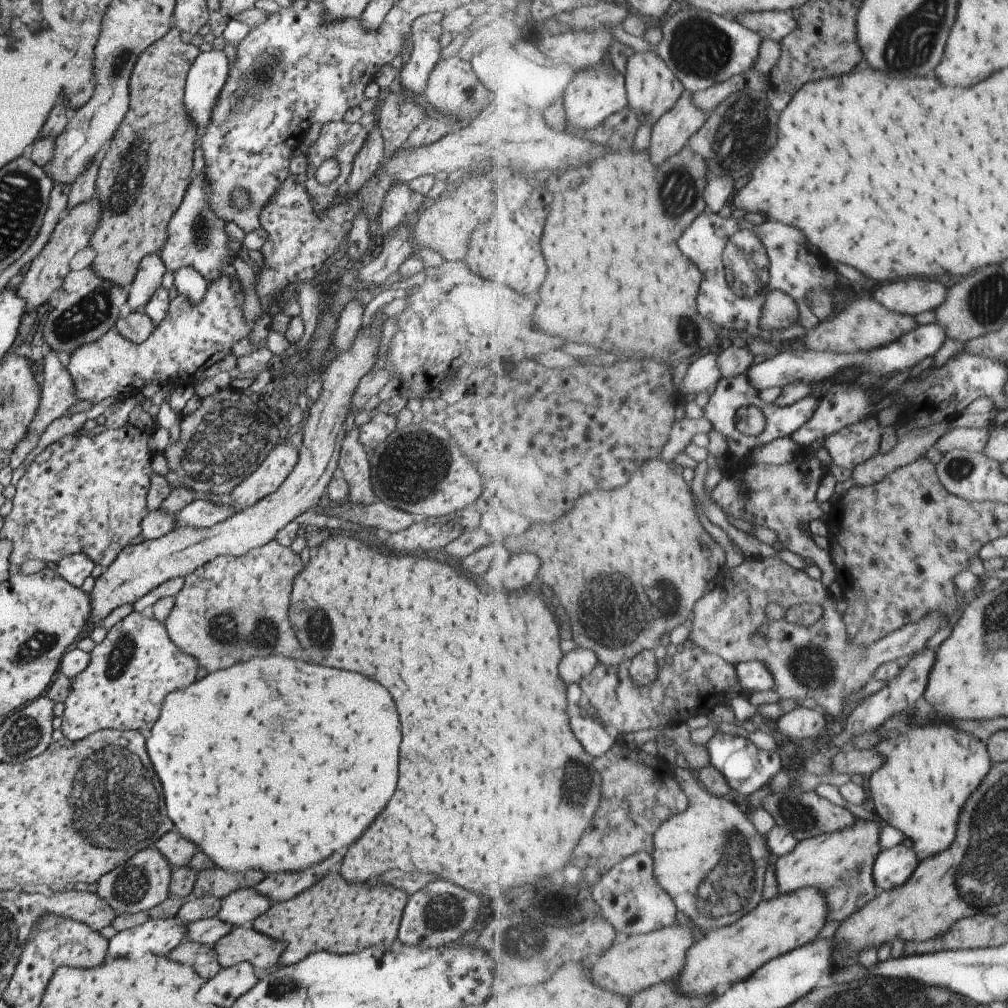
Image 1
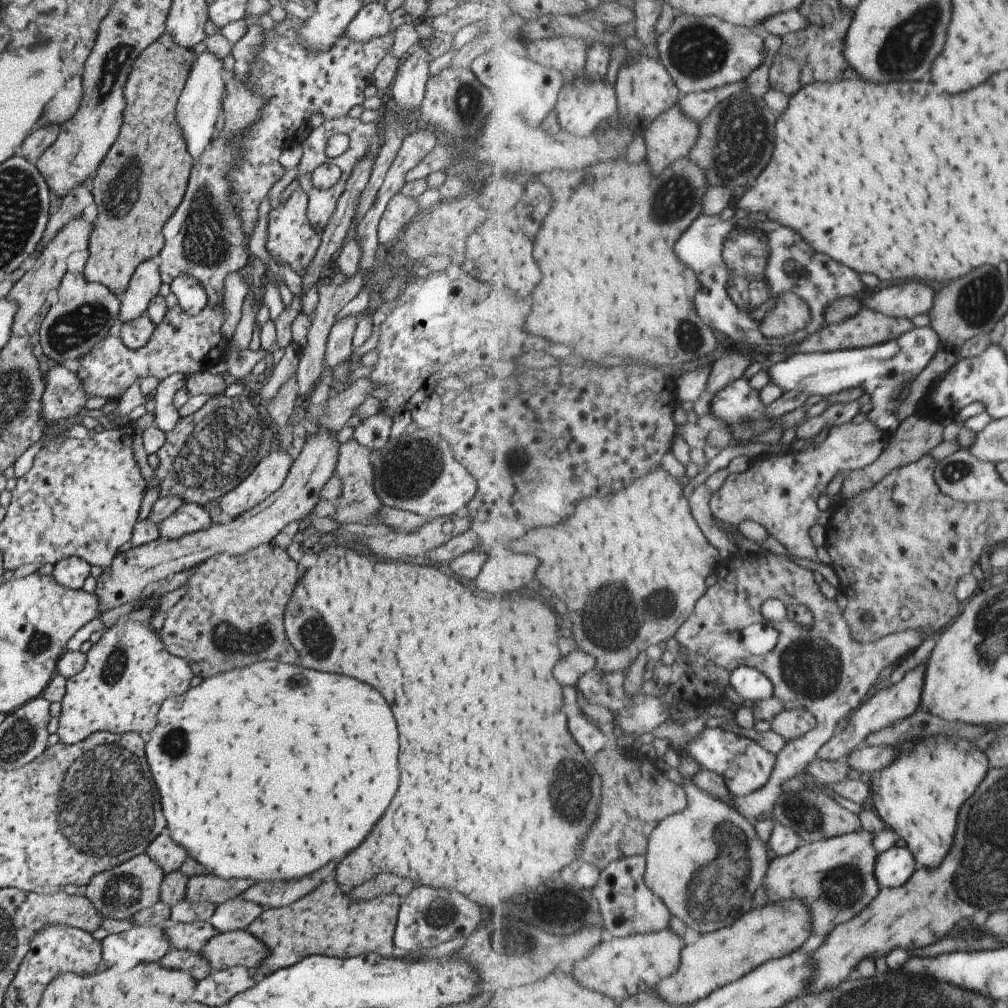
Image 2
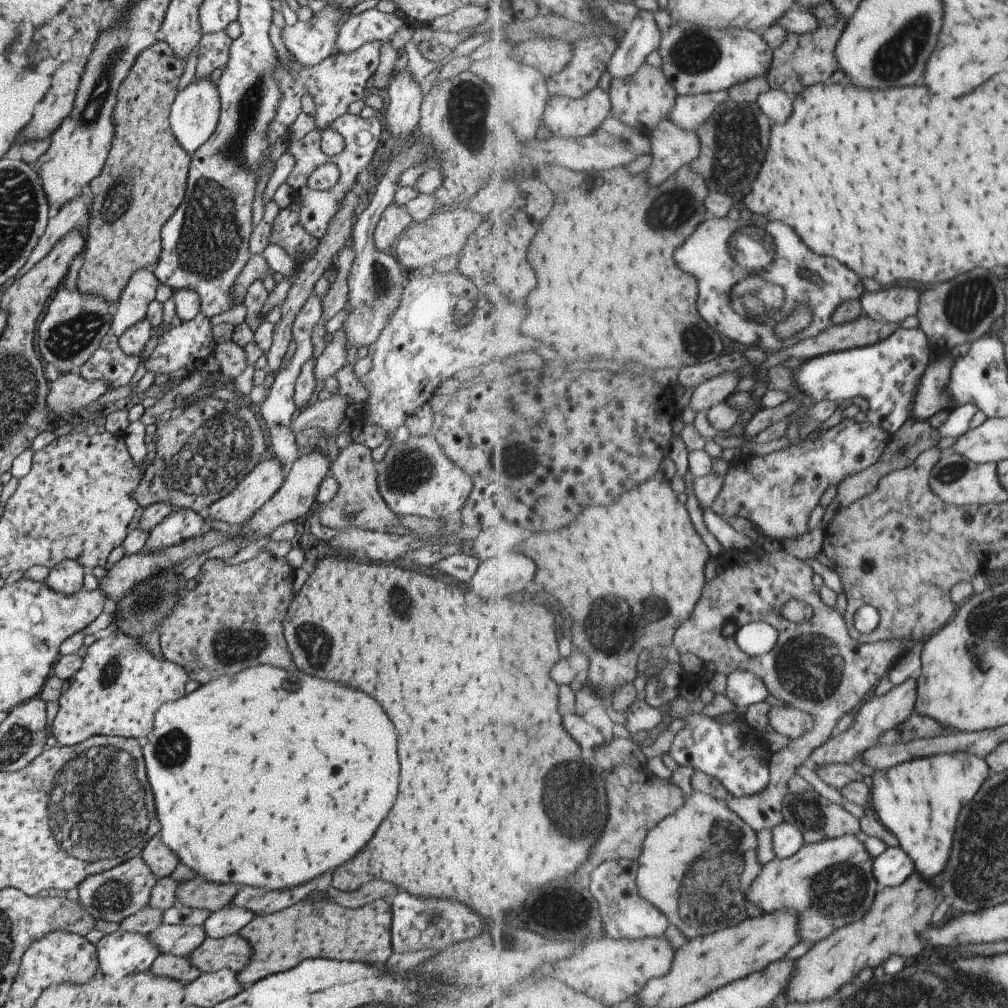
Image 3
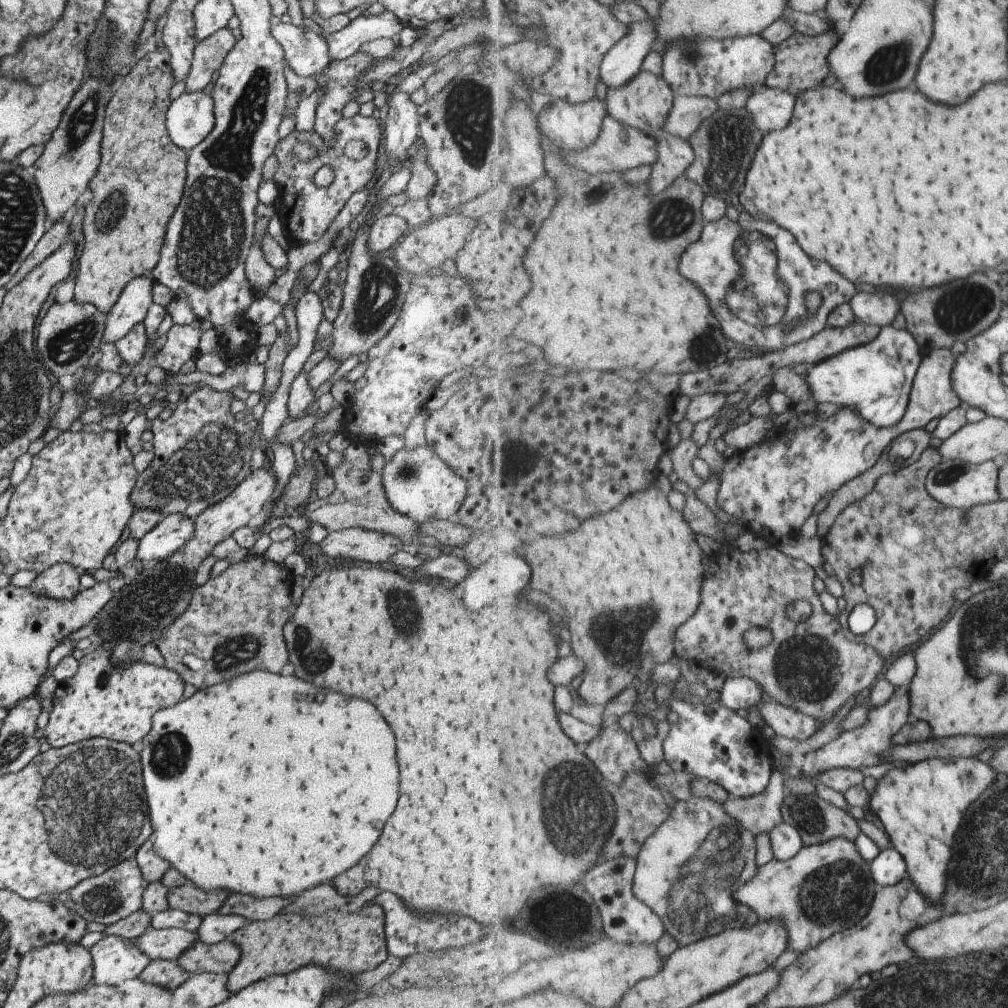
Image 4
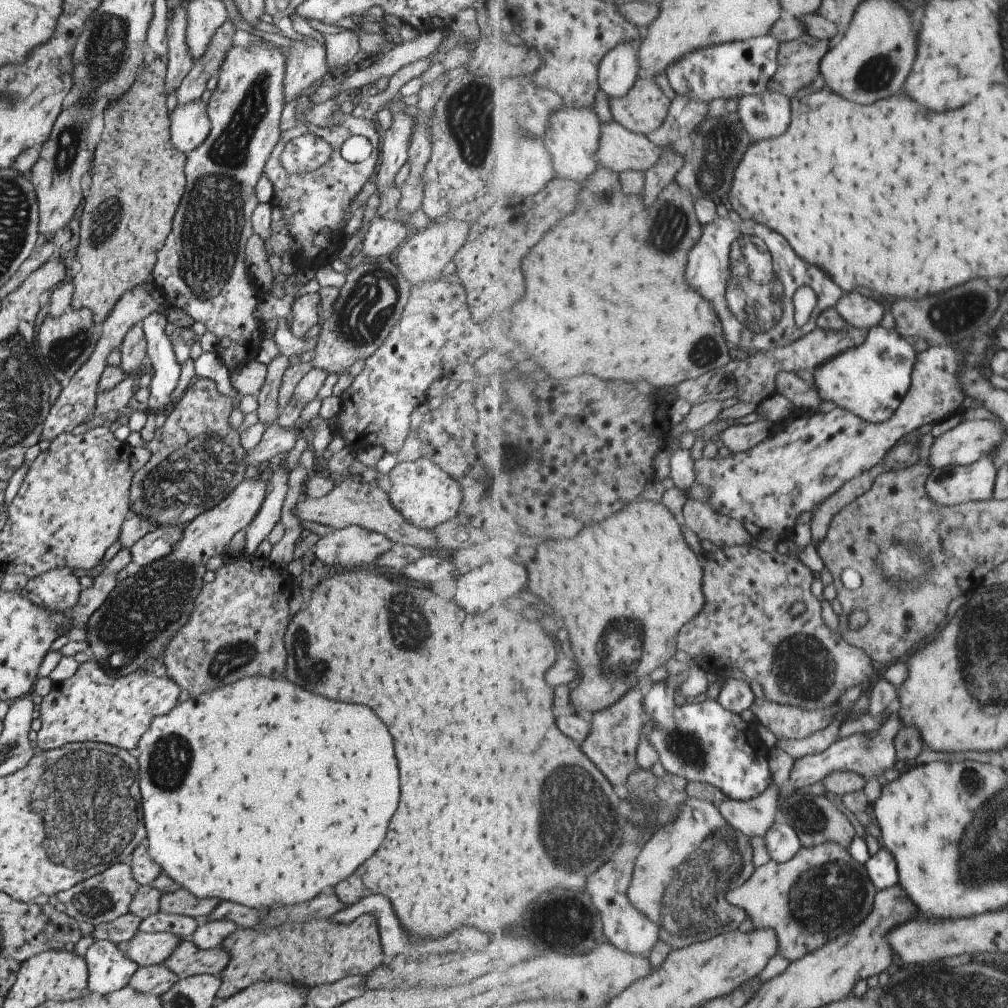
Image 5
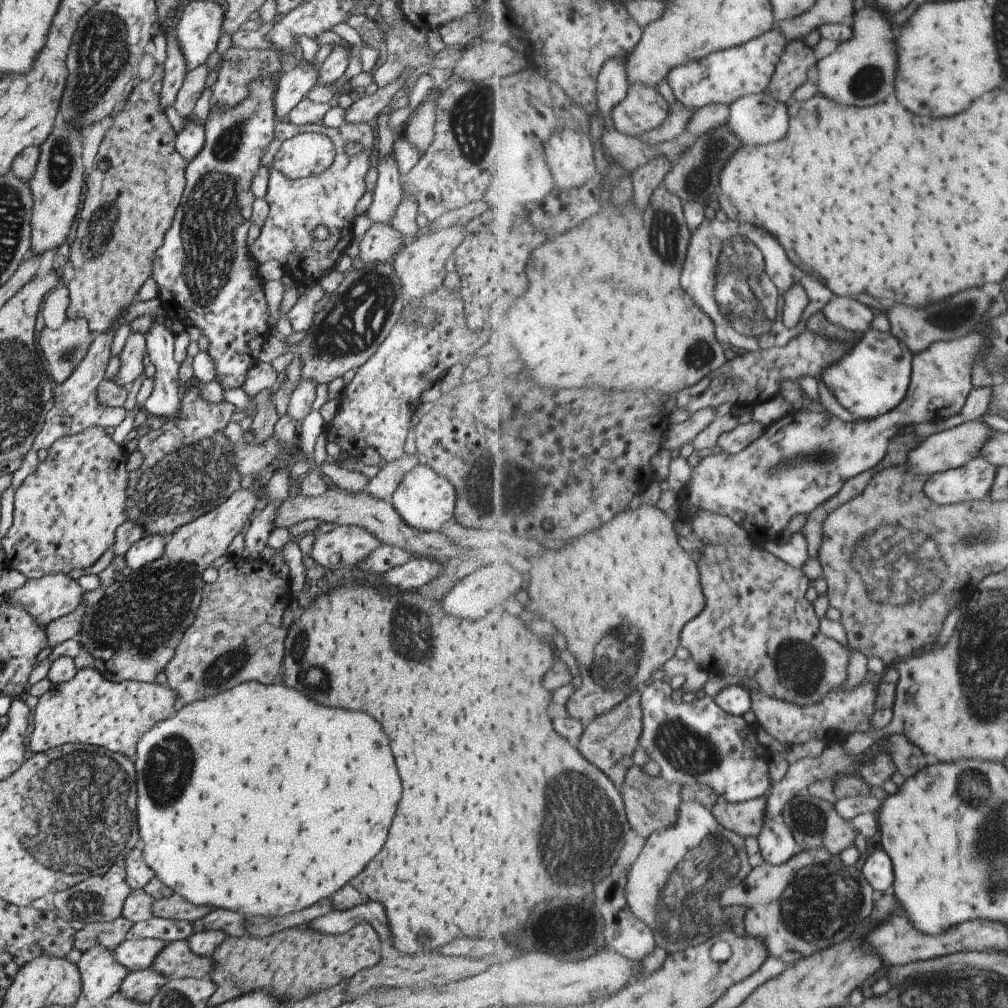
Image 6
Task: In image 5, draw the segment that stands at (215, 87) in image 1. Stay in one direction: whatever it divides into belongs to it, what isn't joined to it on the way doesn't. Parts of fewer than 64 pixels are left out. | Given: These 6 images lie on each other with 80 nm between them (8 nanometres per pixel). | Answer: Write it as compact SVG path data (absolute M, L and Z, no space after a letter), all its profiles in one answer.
M201 99L175 105L167 114L170 141L179 152L187 155L205 140L210 122L206 104Z

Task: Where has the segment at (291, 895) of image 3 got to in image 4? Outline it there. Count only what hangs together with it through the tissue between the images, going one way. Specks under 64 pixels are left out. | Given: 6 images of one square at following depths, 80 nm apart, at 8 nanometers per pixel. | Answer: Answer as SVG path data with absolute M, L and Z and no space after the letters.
M229 893L218 913L238 914L247 921L262 921L275 916L289 904L287 898L251 898L249 895Z

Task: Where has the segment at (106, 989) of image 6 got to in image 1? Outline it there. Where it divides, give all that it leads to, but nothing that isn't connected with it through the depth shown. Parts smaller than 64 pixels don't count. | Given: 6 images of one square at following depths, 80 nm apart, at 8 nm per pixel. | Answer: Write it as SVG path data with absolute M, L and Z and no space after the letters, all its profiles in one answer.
M148 919L140 925L119 931L108 940L105 958L137 958L149 952L166 956L186 938L187 923L179 919Z

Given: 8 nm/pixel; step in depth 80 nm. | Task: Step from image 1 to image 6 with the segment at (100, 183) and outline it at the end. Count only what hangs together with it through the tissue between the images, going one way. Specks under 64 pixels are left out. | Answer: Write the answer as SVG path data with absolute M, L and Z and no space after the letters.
M161 63L155 64L151 76L147 79L142 79L139 83L132 85L132 90L128 97L124 100L123 105L118 110L110 114L111 126L104 131L101 142L98 144L97 153L92 157L92 169L86 176L84 182L85 198L81 202L81 210L79 210L79 220L77 220L77 232L75 232L75 240L71 244L71 254L69 260L75 268L73 278L67 282L66 289L68 290L68 307L66 310L66 318L74 319L85 317L88 322L90 331L97 331L104 333L108 331L112 324L120 320L122 310L133 300L136 299L137 291L144 280L152 273L152 260L154 259L154 252L163 244L164 232L170 227L173 215L175 214L177 205L181 200L181 193L184 189L184 168L186 167L186 160L174 149L174 138L176 133L171 129L171 125L165 117L165 113L160 107L160 88L162 85L162 72L164 66Z

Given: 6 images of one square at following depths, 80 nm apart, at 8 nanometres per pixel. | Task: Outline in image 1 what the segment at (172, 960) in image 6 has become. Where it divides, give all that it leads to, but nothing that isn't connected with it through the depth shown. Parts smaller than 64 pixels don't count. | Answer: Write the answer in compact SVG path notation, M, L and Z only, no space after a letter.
M241 926L231 929L212 947L221 968L246 962L253 968L265 970L277 964L286 944L257 932L251 926Z

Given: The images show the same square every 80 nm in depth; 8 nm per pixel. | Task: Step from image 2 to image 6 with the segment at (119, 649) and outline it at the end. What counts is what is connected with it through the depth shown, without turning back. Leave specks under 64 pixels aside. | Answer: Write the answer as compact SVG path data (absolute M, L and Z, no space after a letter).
M93 666L76 671L67 682L51 684L33 709L33 731L28 751L40 753L65 743L87 743L131 758L139 737L157 721L173 714L176 692L155 681L113 682L103 678Z

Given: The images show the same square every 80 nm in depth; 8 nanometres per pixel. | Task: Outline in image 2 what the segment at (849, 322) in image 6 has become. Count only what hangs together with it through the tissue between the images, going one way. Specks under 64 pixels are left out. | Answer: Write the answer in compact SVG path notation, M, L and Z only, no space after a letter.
M903 282L879 290L867 298L865 306L890 317L915 318L929 314L936 303L937 292L925 282Z

